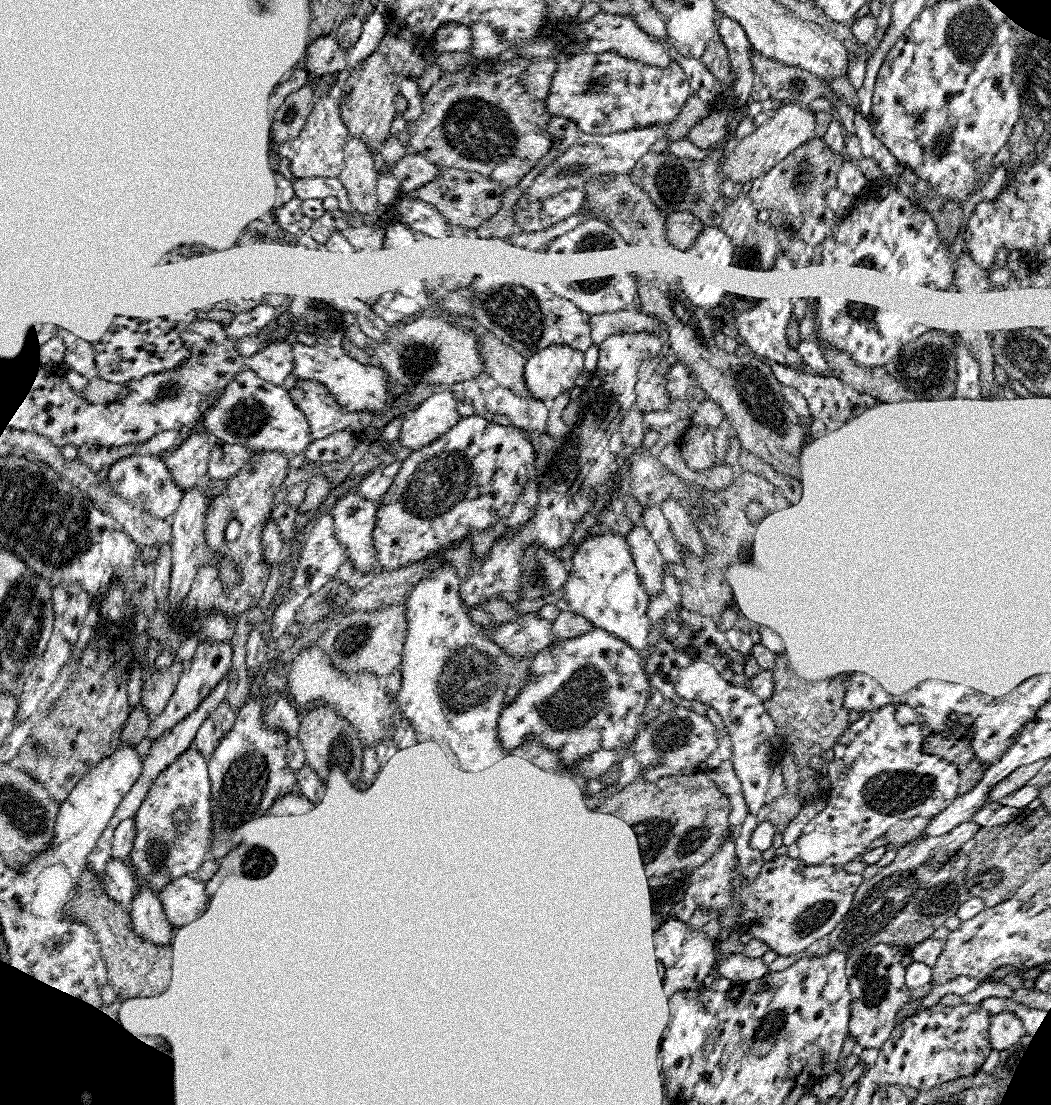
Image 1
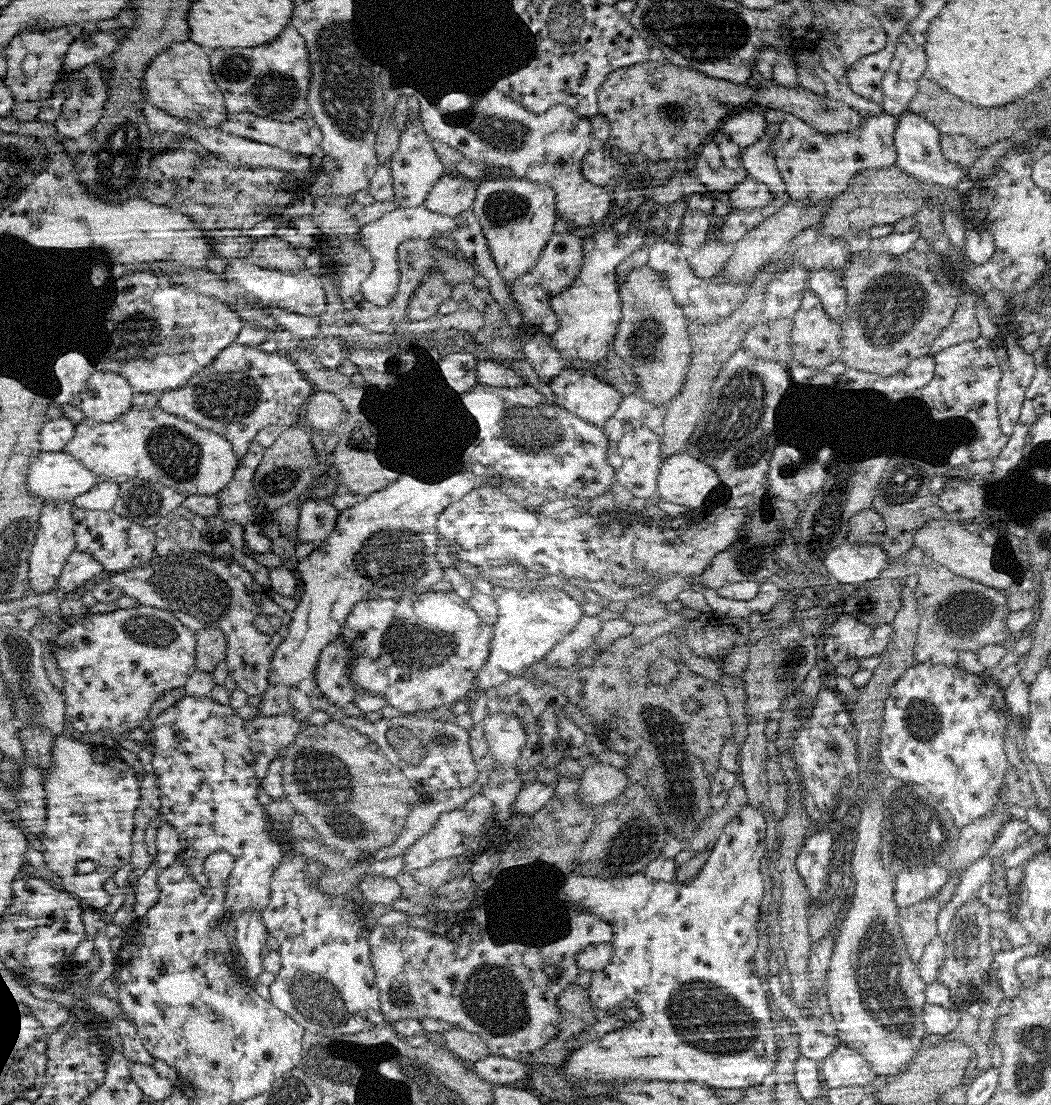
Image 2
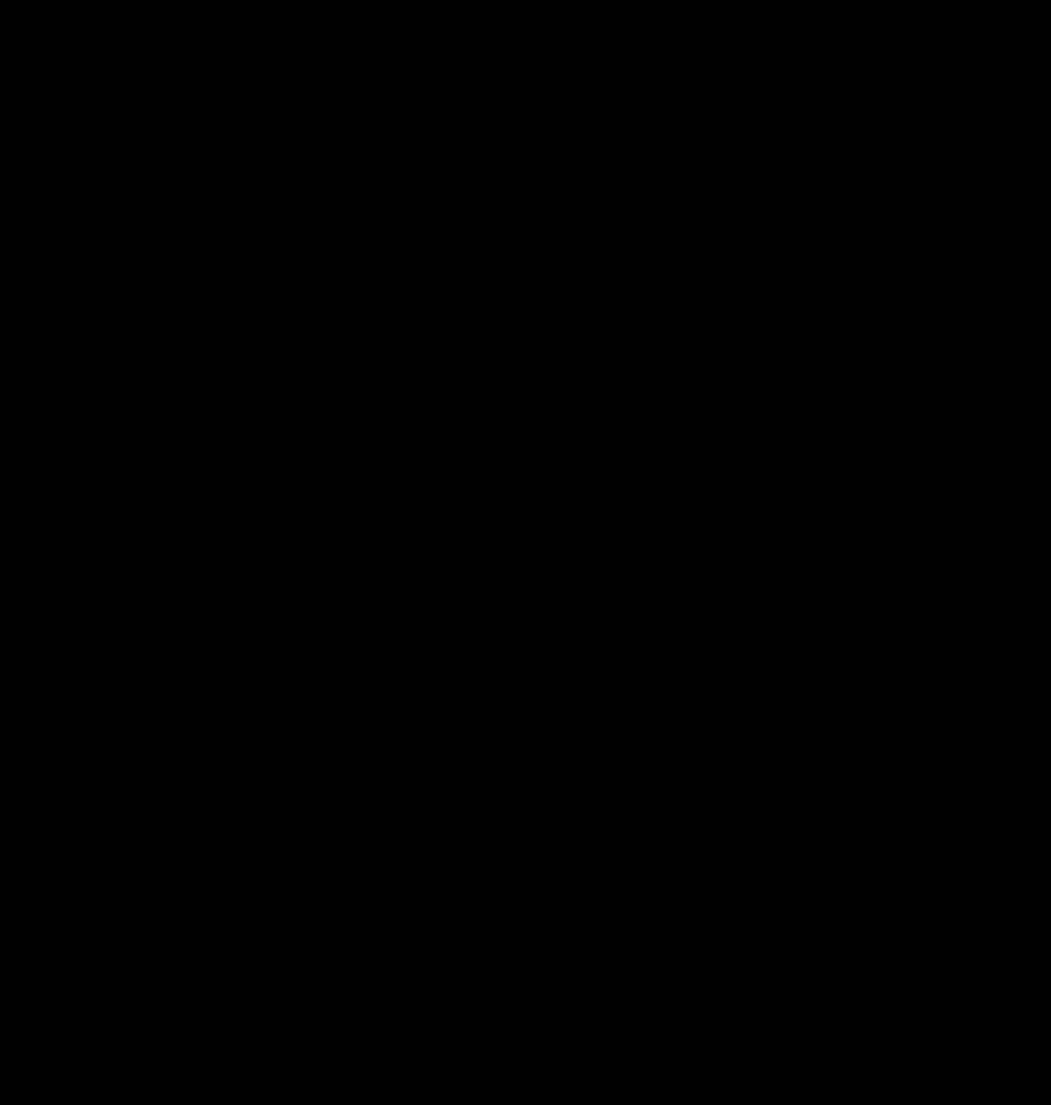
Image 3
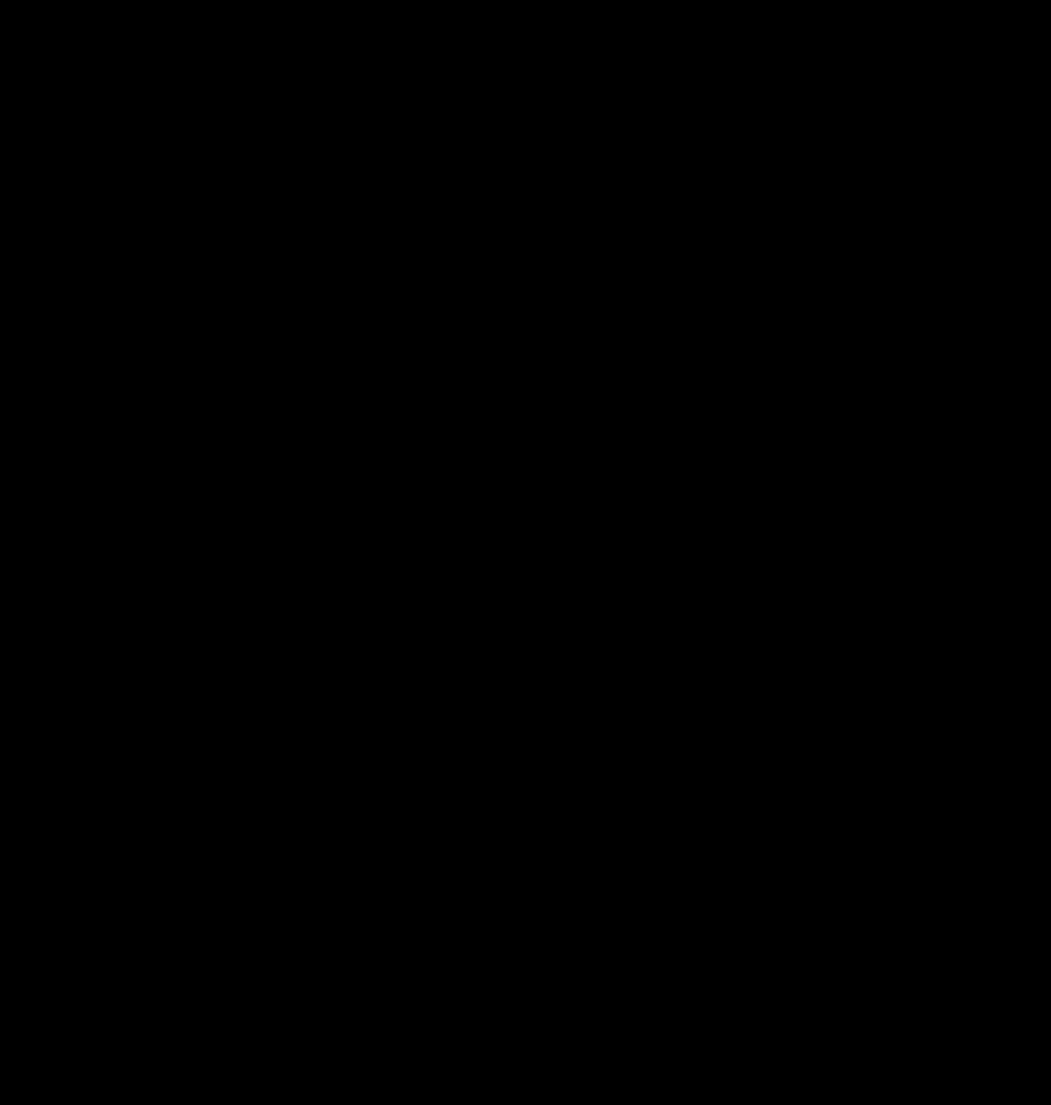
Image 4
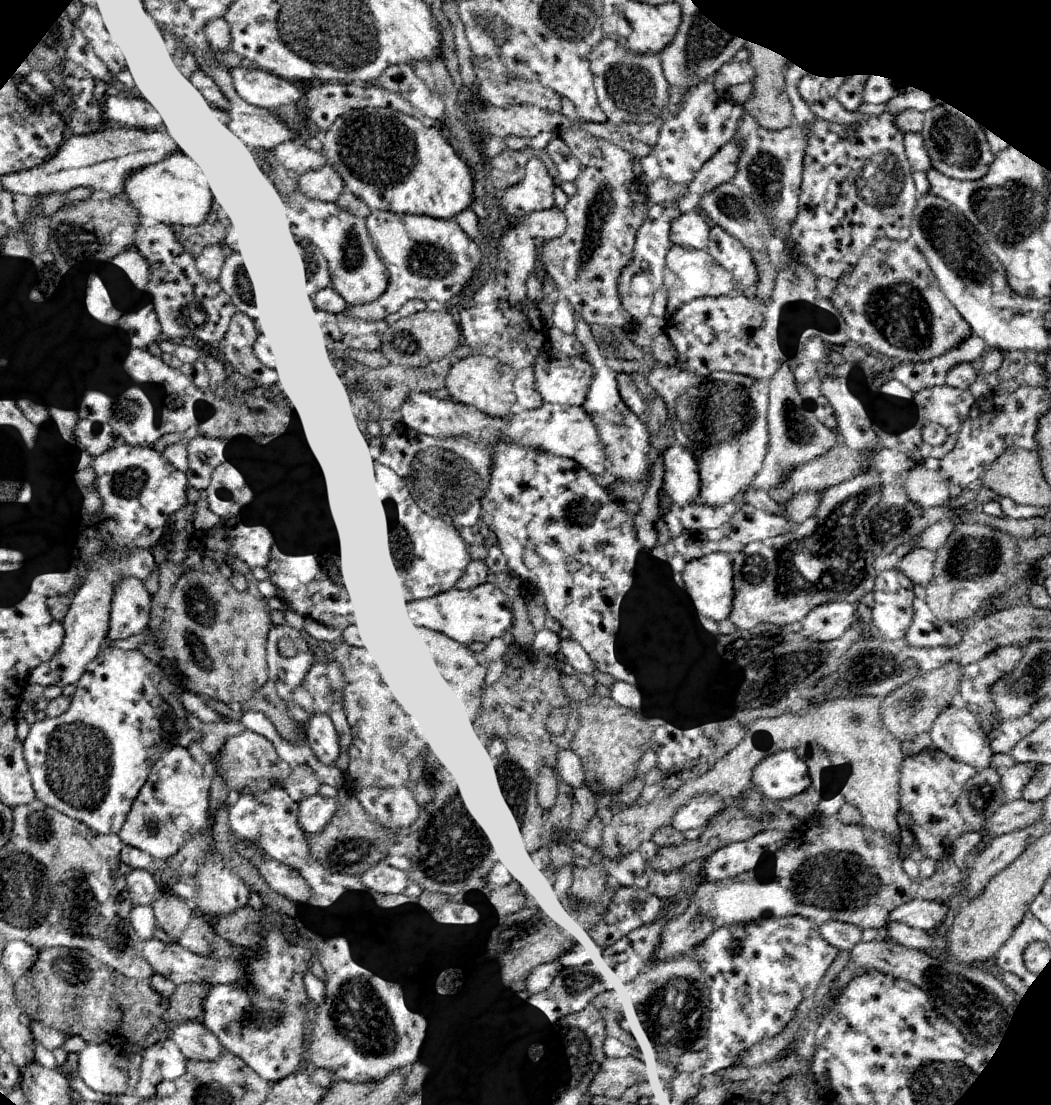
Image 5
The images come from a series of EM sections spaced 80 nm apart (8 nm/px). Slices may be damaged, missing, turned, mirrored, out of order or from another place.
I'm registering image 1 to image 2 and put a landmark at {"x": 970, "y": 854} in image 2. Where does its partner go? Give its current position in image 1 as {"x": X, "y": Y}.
{"x": 975, "y": 283}

